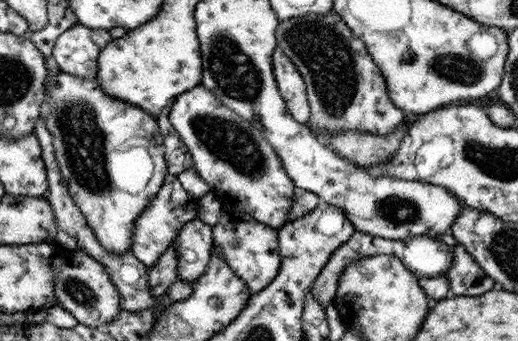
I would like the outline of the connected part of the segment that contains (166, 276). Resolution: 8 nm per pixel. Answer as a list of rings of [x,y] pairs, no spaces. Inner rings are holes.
[[[174,243],[167,246],[166,251],[160,255],[156,264],[147,269],[146,285],[155,297],[166,293],[166,288],[178,279],[176,274],[176,249]]]

